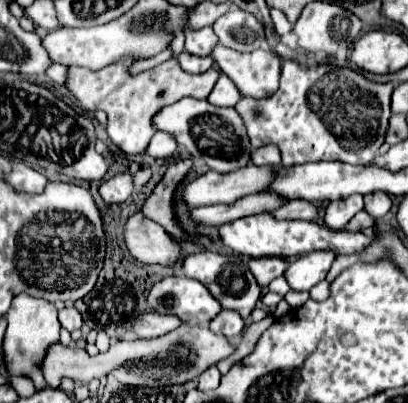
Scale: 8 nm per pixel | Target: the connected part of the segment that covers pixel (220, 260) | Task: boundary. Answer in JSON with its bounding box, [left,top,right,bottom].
[183,251,261,319]

